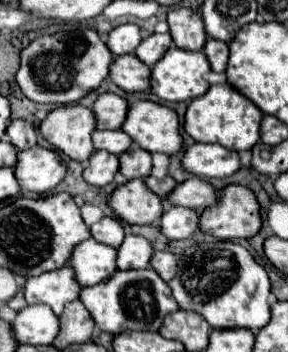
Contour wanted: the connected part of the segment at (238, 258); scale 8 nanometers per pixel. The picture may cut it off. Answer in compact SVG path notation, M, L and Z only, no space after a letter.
M213 241L191 245L179 257L177 277L173 277L169 287L181 309L203 315L213 329L261 329L271 319L269 275L253 255L237 243Z

